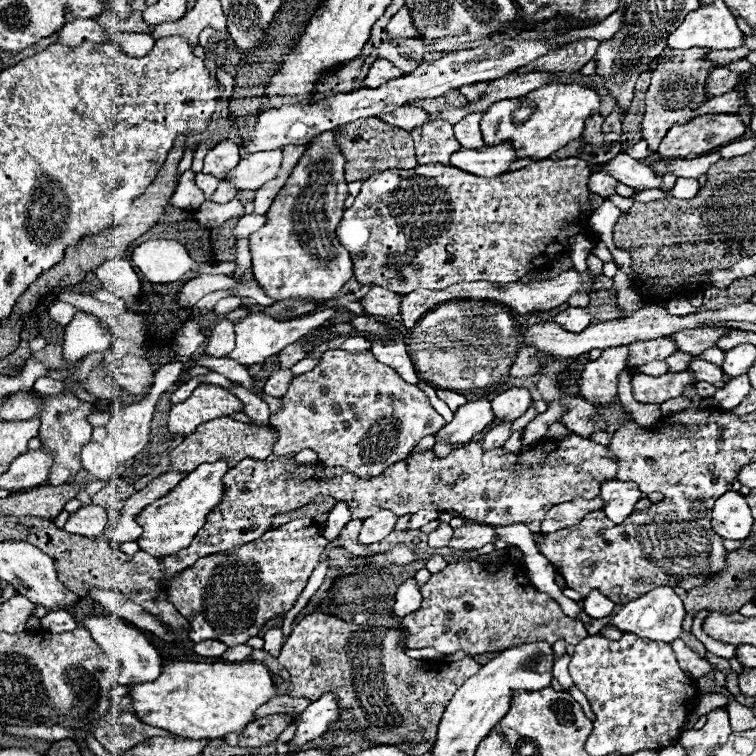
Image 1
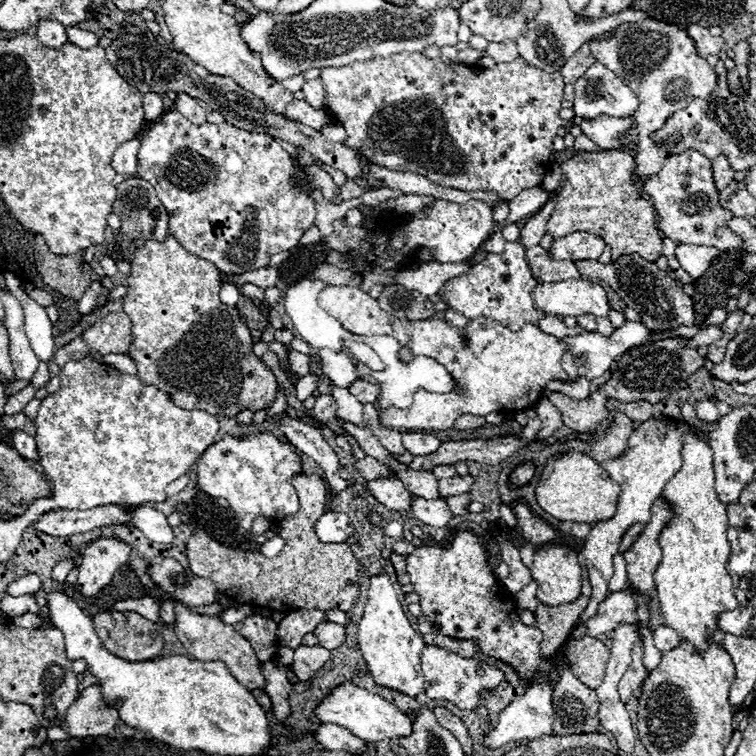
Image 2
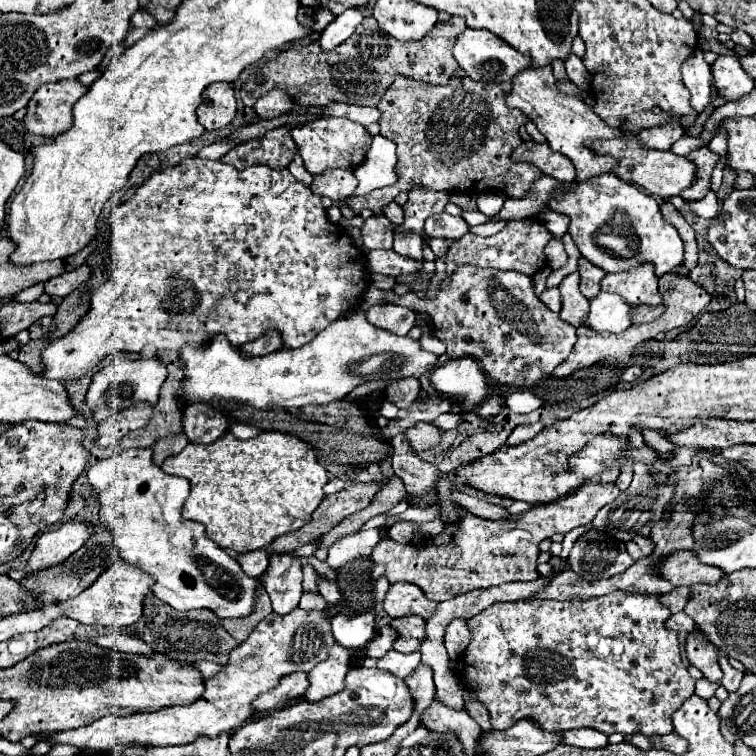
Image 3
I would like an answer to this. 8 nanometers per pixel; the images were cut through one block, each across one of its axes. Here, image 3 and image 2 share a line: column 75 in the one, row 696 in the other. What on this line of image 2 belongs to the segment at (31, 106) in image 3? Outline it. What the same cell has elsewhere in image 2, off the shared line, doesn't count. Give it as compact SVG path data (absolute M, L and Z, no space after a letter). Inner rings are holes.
M92 684L84 688L78 700L68 708L66 726L74 738L106 736L120 722L120 714L114 706L108 706L102 698L102 686Z

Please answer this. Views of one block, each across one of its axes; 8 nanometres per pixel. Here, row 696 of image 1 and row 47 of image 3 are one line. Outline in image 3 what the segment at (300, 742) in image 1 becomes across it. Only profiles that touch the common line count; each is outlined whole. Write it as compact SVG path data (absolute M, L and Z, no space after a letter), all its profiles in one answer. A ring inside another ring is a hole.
M350 8L348 12L340 14L340 18L334 18L334 22L330 22L320 34L320 42L318 42L320 48L324 48L326 52L336 48L344 40L348 40L348 36L352 36L352 32L362 20L364 20L364 14L362 10L356 10L356 8Z

